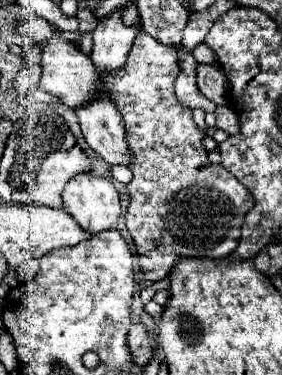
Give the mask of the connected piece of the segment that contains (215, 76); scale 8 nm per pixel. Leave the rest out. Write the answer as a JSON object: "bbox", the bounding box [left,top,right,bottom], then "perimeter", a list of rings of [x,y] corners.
{"bbox":[197,64,227,106],"perimeter":[[[197,64],[197,86],[217,106],[227,104],[227,78],[219,64]]]}

